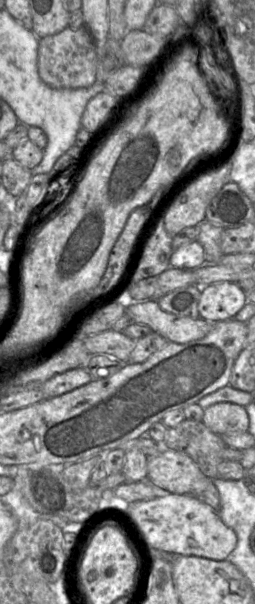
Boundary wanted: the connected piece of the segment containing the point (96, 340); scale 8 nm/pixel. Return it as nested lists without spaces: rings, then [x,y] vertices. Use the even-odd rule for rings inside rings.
[[[110,329],[85,338],[83,342],[91,355],[105,354],[128,363],[136,340]]]

